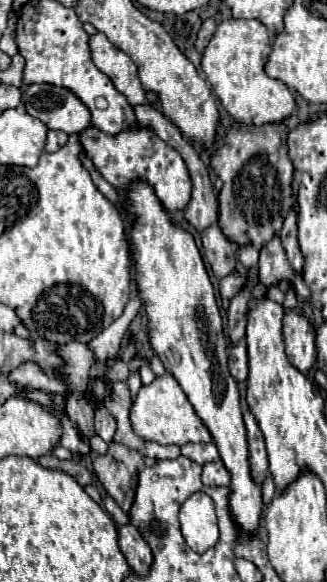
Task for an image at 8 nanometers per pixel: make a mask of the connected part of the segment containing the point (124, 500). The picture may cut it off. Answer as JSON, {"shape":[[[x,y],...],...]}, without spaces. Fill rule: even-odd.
{"shape":[[[113,442],[109,452],[105,456],[97,456],[93,466],[107,494],[111,494],[119,508],[129,514],[135,500],[137,474],[145,466],[143,456],[123,444]]]}

